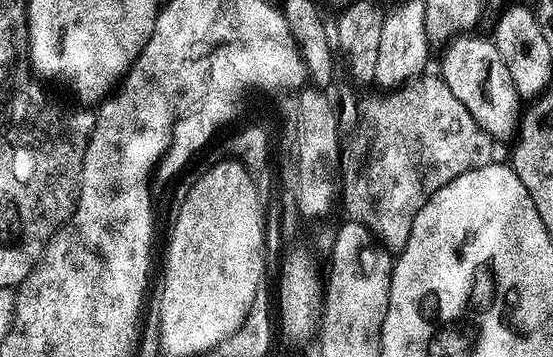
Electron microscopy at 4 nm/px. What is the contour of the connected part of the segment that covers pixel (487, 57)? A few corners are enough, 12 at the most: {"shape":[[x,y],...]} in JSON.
{"shape":[[461,36],[439,73],[497,143],[522,100],[491,37]]}

